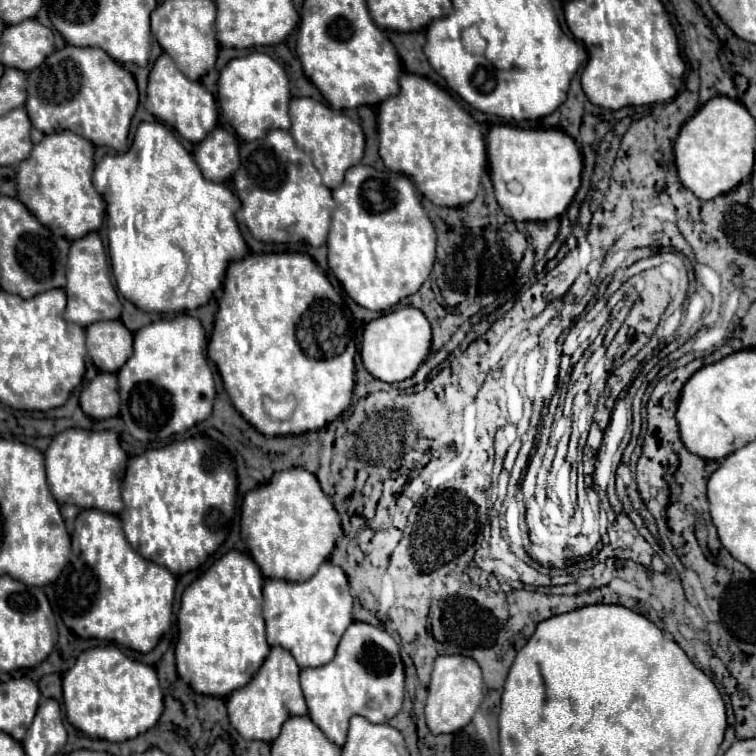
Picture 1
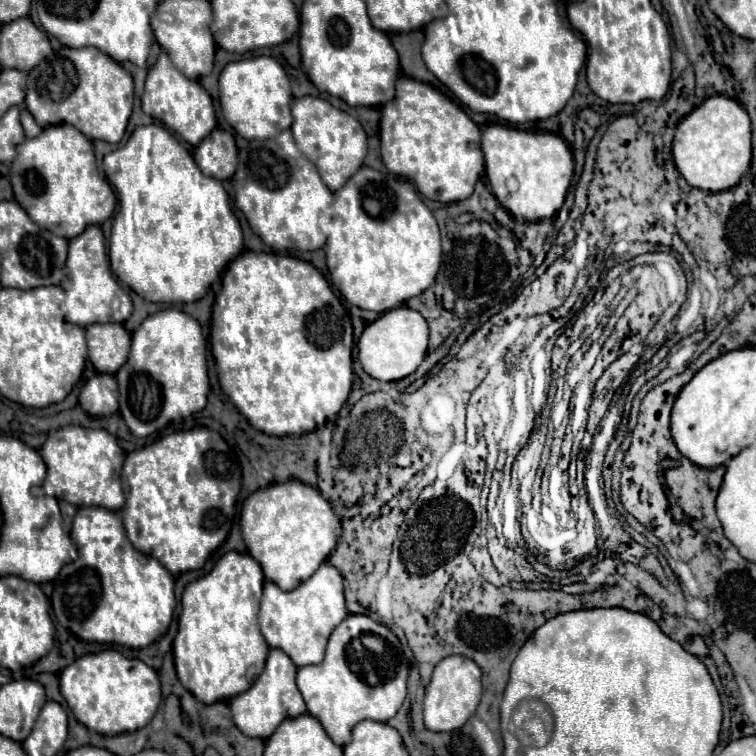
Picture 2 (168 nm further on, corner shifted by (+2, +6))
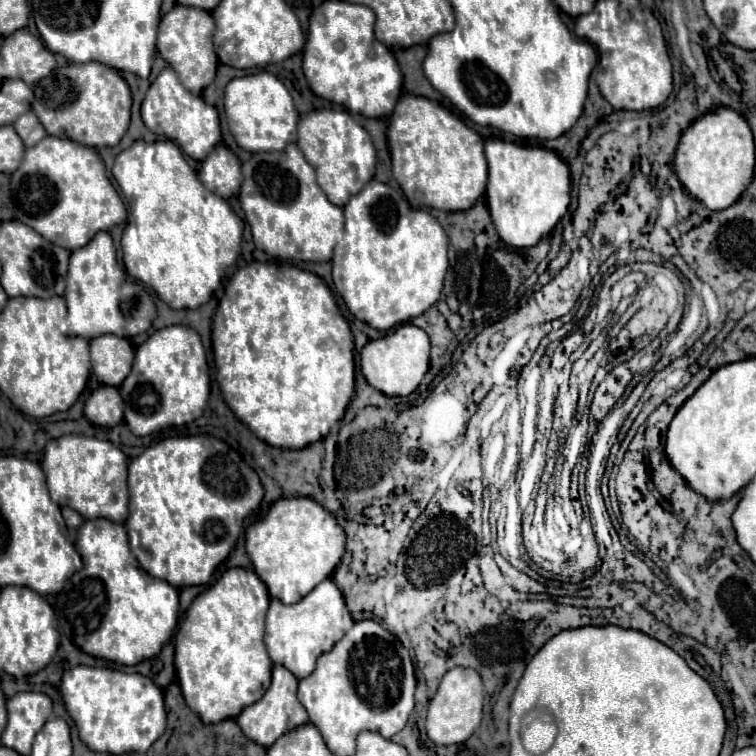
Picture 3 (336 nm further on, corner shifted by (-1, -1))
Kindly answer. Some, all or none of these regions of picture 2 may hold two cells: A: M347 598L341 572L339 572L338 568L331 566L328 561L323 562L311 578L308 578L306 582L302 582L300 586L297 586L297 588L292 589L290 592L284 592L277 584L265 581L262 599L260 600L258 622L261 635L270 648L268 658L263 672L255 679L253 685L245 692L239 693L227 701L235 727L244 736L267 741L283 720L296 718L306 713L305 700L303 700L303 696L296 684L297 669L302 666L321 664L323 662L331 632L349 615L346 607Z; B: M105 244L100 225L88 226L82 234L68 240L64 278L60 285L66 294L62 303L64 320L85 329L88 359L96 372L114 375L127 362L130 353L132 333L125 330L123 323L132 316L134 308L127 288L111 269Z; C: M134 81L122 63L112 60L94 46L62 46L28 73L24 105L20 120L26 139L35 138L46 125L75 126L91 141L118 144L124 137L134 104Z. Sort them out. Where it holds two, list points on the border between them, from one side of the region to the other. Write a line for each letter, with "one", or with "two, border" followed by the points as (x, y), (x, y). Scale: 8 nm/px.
A: two, border (270, 649), (274, 647), (280, 649), (298, 667)
B: two, border (122, 324), (117, 322), (96, 322), (90, 323), (84, 328)
C: two, border (24, 104), (34, 121), (41, 127)

